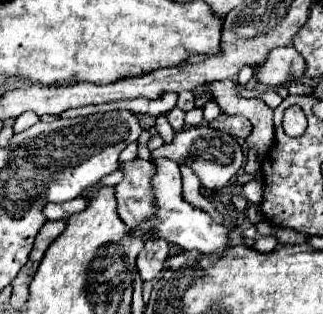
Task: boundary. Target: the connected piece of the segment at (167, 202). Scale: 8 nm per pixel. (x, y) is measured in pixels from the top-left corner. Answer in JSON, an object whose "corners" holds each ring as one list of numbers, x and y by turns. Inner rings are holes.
{"corners":[[153,159,155,163,155,177,151,179,151,187,153,187,153,197,155,197,155,215,149,217,149,221,143,221,135,231,129,231,131,237,139,237,139,239,147,239,151,237,159,237,171,245,177,245,181,249,197,249,205,255,213,255,213,253,221,253,223,249,229,247,229,239,227,239,227,229,223,225,217,225,209,213,205,213,199,207,189,205,183,199,181,193,181,175,179,175,179,165,169,161,169,159]]}

